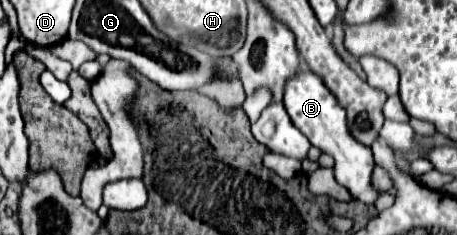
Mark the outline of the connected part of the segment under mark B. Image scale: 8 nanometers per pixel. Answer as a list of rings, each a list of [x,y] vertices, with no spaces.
[[[309,69],[297,73],[285,87],[283,103],[285,103],[285,109],[287,109],[293,125],[309,139],[309,143],[313,147],[321,149],[321,153],[327,153],[335,159],[335,165],[333,165],[335,179],[343,187],[347,187],[355,199],[359,199],[367,205],[373,205],[377,199],[377,191],[371,187],[371,173],[375,167],[373,153],[369,147],[361,145],[359,141],[355,141],[351,137],[351,133],[347,129],[347,121],[345,121],[345,111],[335,101],[335,95],[323,85],[323,81]]]

